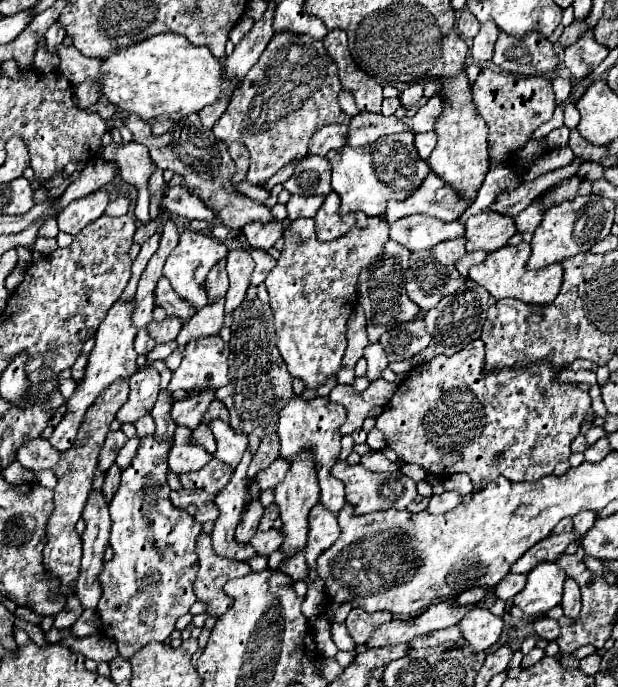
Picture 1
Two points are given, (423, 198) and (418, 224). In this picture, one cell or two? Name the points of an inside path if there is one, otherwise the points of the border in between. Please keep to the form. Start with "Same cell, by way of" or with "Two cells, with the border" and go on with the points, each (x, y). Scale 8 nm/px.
Two cells, with the border (390, 224), (395, 223), (401, 218), (417, 214), (435, 217), (445, 222), (459, 219)

